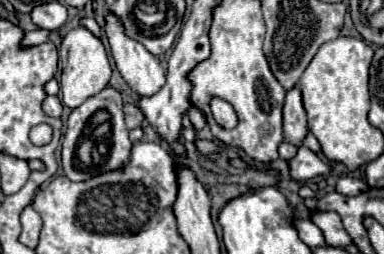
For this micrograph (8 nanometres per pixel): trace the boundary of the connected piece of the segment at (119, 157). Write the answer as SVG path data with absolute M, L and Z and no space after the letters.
M105 87L97 95L89 97L83 105L73 109L69 115L61 149L61 165L65 177L71 181L87 181L95 175L123 169L129 163L131 147L133 143L127 137L121 95L119 91Z

